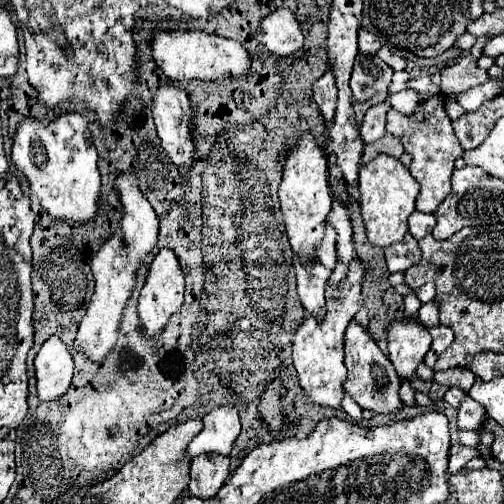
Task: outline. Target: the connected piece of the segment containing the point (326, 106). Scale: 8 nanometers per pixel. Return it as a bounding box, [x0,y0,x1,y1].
[312,69,336,121]

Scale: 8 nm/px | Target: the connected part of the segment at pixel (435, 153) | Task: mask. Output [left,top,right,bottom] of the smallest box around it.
[386,93,464,213]

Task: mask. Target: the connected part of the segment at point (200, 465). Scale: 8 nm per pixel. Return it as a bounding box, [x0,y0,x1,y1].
[188,453,230,499]

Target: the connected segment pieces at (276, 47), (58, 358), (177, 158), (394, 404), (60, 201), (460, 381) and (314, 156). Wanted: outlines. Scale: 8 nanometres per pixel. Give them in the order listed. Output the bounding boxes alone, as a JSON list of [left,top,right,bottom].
[[254,9,304,57],[36,337,74,403],[152,85,196,185],[344,321,404,415],[12,113,100,227],[432,367,475,394],[278,133,332,271]]

